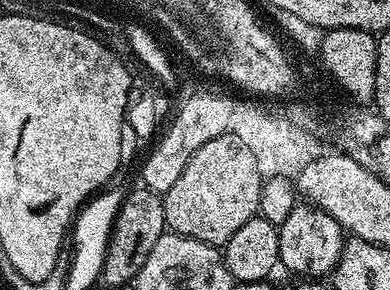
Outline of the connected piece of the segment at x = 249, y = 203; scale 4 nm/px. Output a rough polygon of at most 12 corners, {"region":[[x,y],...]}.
{"region":[[234,134],[208,139],[162,197],[169,232],[224,247],[259,216]]}

